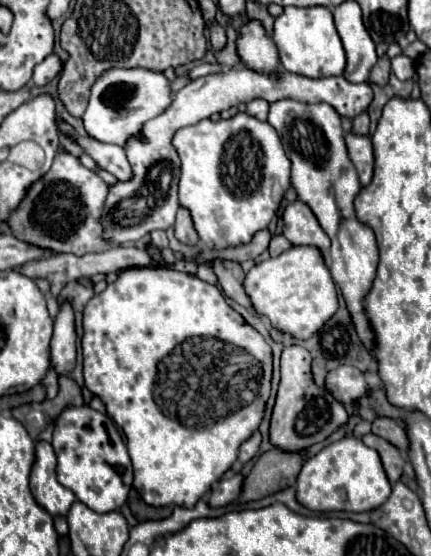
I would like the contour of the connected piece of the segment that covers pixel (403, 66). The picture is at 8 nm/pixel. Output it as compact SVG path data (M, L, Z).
M395 56L391 58L391 70L399 80L411 80L415 76L415 60L409 56Z

